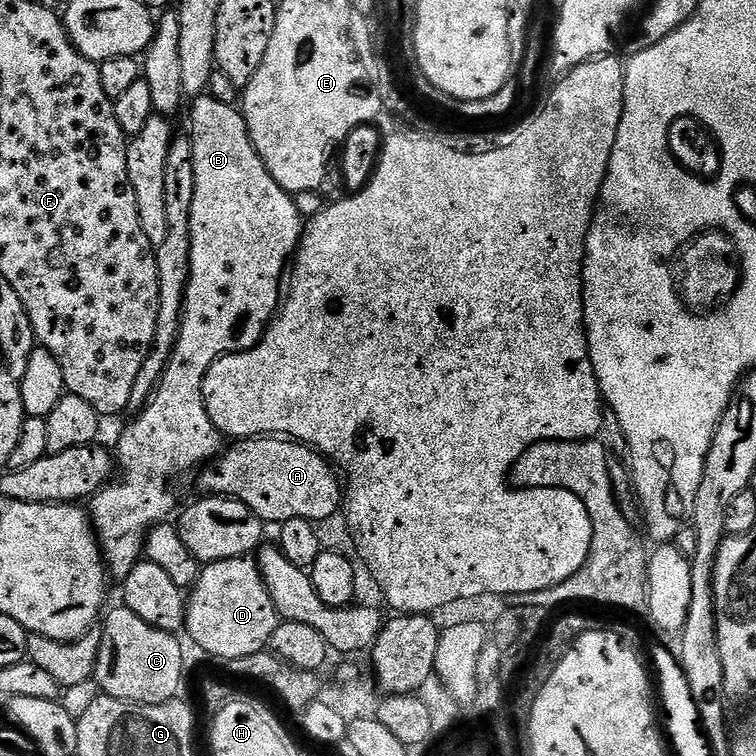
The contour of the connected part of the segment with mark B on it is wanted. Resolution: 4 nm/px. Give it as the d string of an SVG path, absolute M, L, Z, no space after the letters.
M207 94L195 97L191 103L192 129L190 129L190 135L192 149L194 150L194 206L190 214L190 270L188 271L188 285L184 291L184 313L180 319L178 338L168 359L168 365L164 367L160 381L156 384L156 391L152 393L152 397L149 398L147 404L133 415L136 417L125 426L124 433L120 436L120 441L117 442L116 448L114 447L114 464L118 469L118 475L109 480L104 487L99 488L95 496L91 497L90 500L90 505L92 504L92 508L90 507L92 529L95 530L96 540L100 544L100 551L104 557L104 566L108 569L111 579L116 582L123 582L130 574L130 570L134 570L134 566L140 563L144 556L144 544L148 540L149 532L157 524L167 521L171 517L168 515L172 511L174 511L173 513L177 511L176 492L172 489L172 480L186 475L187 472L194 471L193 473L195 473L201 466L207 465L221 455L221 434L214 426L214 422L210 422L210 414L204 405L204 376L210 370L210 366L214 366L216 360L221 360L223 356L228 356L232 352L245 352L260 343L261 338L264 337L265 330L272 323L273 316L276 315L281 307L282 284L280 288L280 279L283 276L285 279L286 269L289 267L290 261L295 257L297 248L300 247L300 237L304 234L306 223L305 217L298 214L298 206L293 193L287 192L285 188L278 186L278 182L274 182L274 178L270 174L270 170L266 170L258 150L254 150L254 142L248 133L243 111L239 107L226 102L218 102L213 96Z

